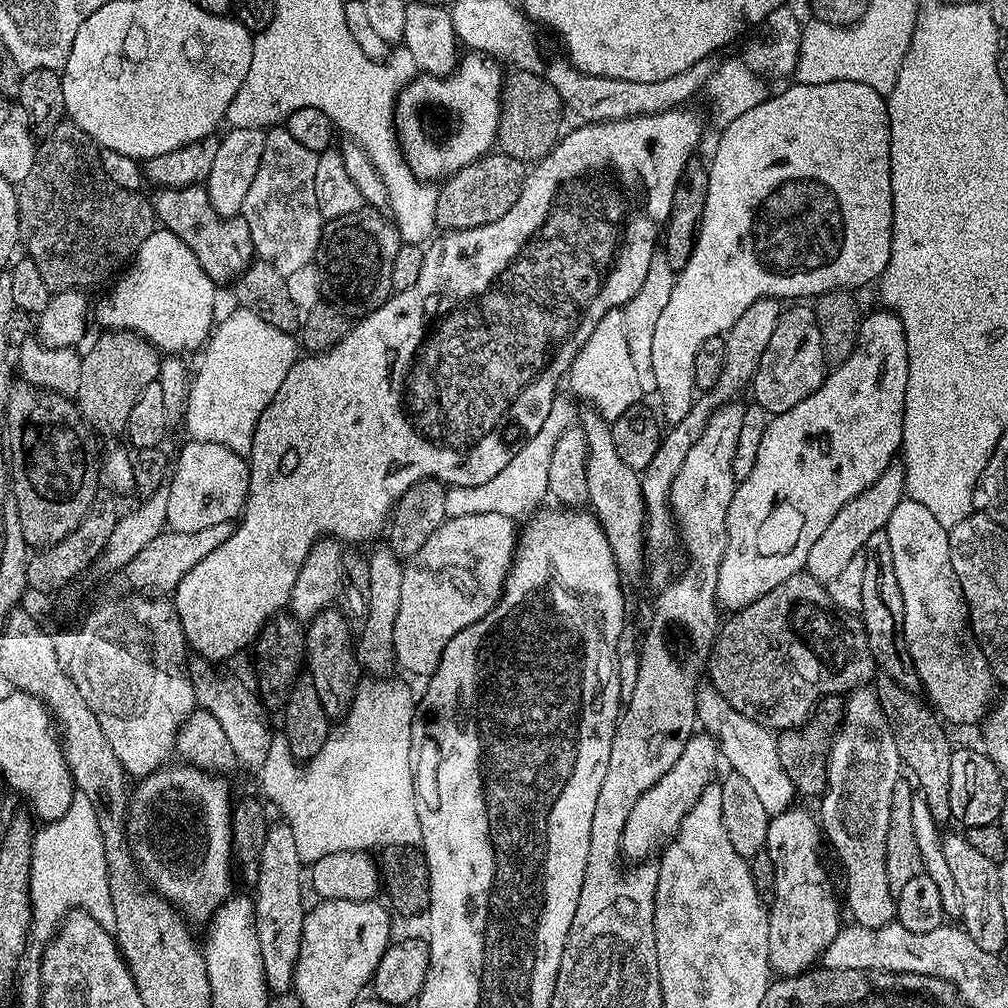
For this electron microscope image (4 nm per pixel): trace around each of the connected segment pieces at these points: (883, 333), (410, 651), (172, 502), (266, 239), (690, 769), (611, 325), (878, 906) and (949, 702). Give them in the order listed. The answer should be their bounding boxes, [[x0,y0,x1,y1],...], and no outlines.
[[716,310,908,613],[394,514,518,678],[167,439,248,532],[241,126,326,278],[620,734,718,861],[566,309,642,422],[818,687,902,928],[887,498,994,725]]

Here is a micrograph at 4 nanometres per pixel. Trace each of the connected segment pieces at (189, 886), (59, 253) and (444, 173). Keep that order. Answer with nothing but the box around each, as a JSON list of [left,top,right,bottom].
[[128,762,234,917],[19,122,158,294],[394,50,506,182]]

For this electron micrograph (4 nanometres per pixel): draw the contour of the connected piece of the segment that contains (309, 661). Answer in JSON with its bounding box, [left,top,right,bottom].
[304,607,362,718]

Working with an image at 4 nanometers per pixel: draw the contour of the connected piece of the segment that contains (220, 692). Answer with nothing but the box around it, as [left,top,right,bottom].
[190,658,273,770]

